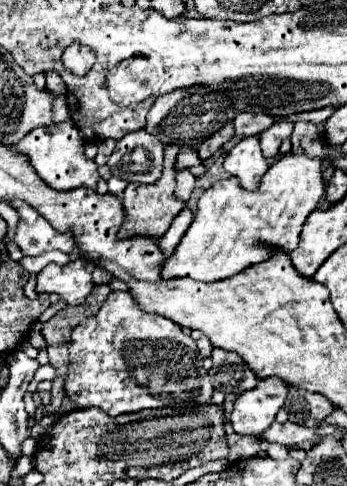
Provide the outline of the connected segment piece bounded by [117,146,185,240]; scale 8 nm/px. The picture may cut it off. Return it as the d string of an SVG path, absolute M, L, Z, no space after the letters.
M167 146L165 150L165 162L163 162L163 176L155 184L129 183L123 196L123 208L125 208L125 220L119 228L119 240L123 238L133 238L133 236L149 236L149 238L161 238L165 230L169 230L173 218L179 214L179 210L185 206L179 202L173 194L175 190L175 158L177 158L179 148L177 146Z

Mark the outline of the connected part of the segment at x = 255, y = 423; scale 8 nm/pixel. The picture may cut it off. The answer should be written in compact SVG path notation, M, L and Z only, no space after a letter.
M281 378L259 380L253 390L243 392L231 414L231 426L237 434L257 436L271 426L275 414L283 408L287 398L287 384Z

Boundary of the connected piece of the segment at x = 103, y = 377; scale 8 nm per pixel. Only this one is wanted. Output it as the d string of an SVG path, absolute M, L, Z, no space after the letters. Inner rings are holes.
M111 292L101 310L73 330L69 352L71 352L71 364L65 382L67 396L79 408L97 406L109 416L139 412L145 408L195 408L209 404L215 390L203 368L203 358L193 338L183 334L181 326L175 324L173 320L159 314L143 312L129 292ZM153 366L159 370L165 368L165 376L153 378L151 376Z

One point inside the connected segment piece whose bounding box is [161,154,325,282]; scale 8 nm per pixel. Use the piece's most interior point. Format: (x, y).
(233, 229)

